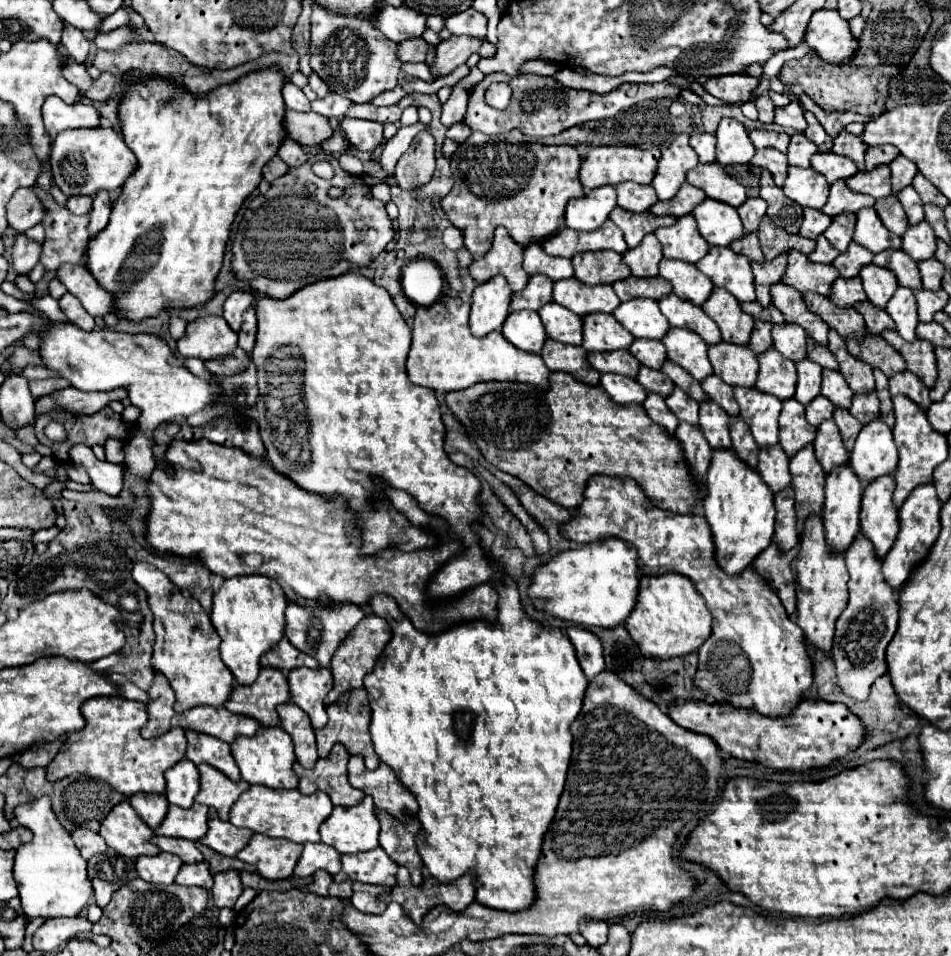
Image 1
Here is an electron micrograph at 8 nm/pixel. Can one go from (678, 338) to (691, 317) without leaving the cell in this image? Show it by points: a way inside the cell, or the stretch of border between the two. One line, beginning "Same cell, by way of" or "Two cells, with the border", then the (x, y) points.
Two cells, with the border (672, 327), (692, 330), (693, 332), (695, 332), (695, 334), (698, 334), (705, 341), (705, 344), (708, 344), (708, 346)

